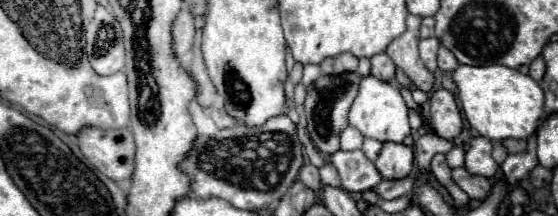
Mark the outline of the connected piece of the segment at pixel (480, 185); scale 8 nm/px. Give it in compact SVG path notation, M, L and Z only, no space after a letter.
M466 167L452 169L452 179L472 199L484 199L488 195L488 191L490 191L488 179L484 179L482 175L472 175Z

